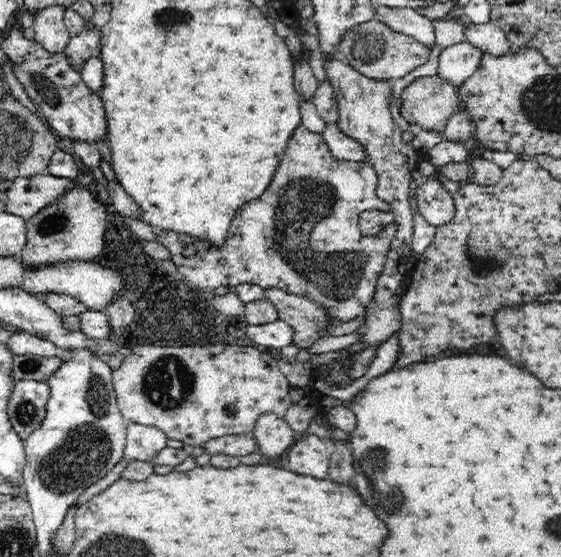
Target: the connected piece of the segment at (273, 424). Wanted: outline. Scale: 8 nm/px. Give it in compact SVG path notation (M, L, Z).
M262 414L257 418L253 435L261 456L275 459L296 442L298 435L284 418L275 414Z

